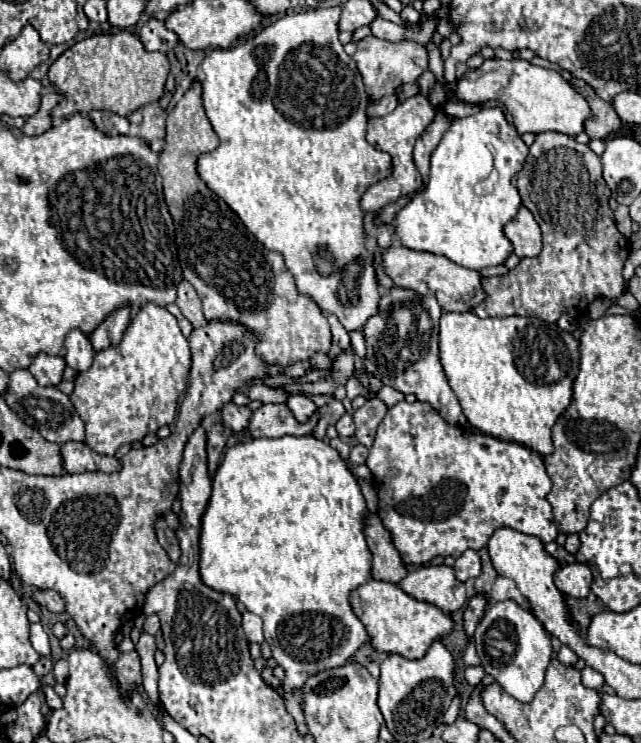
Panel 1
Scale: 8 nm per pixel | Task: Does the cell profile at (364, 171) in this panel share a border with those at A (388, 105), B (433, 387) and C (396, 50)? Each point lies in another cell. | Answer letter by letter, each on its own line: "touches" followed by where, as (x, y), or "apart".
A: touches (365, 110)
B: touches (374, 314)
C: touches (360, 79)

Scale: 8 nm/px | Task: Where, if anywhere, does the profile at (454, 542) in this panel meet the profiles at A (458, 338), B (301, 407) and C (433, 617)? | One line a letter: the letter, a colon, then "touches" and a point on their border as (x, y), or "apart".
A: touches (511, 441)
B: apart
C: apart

